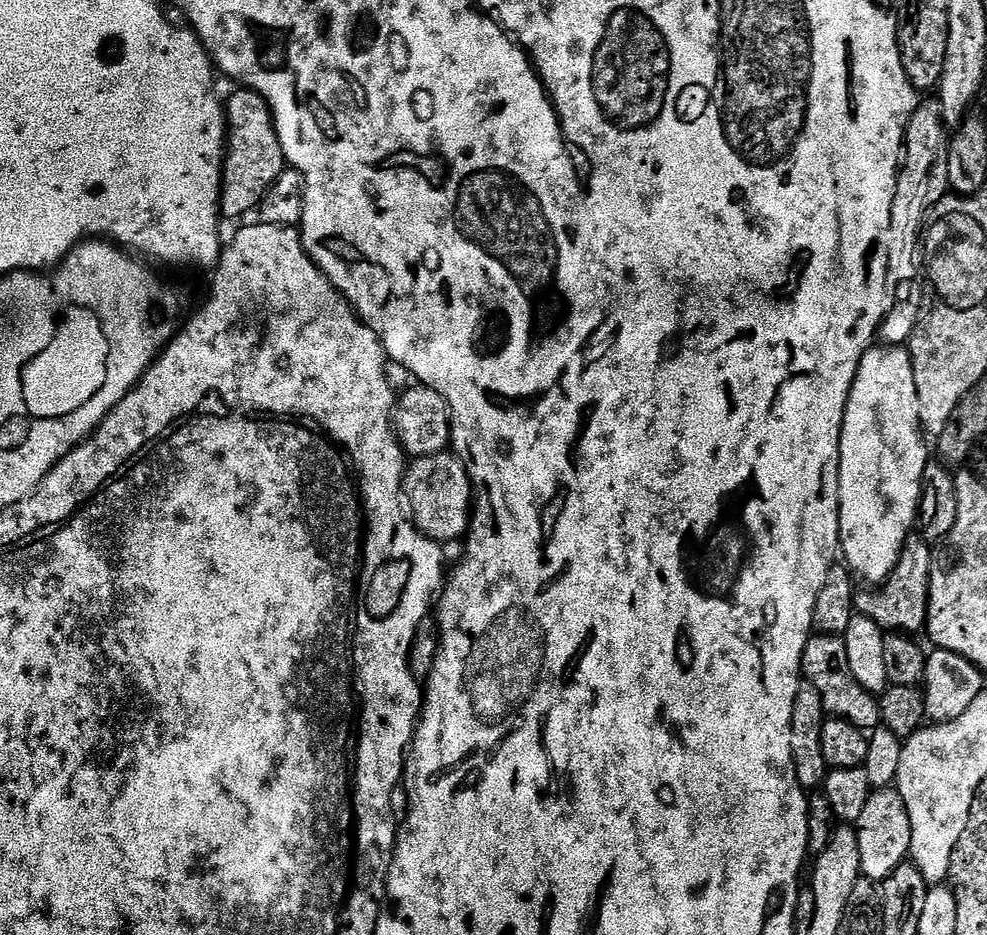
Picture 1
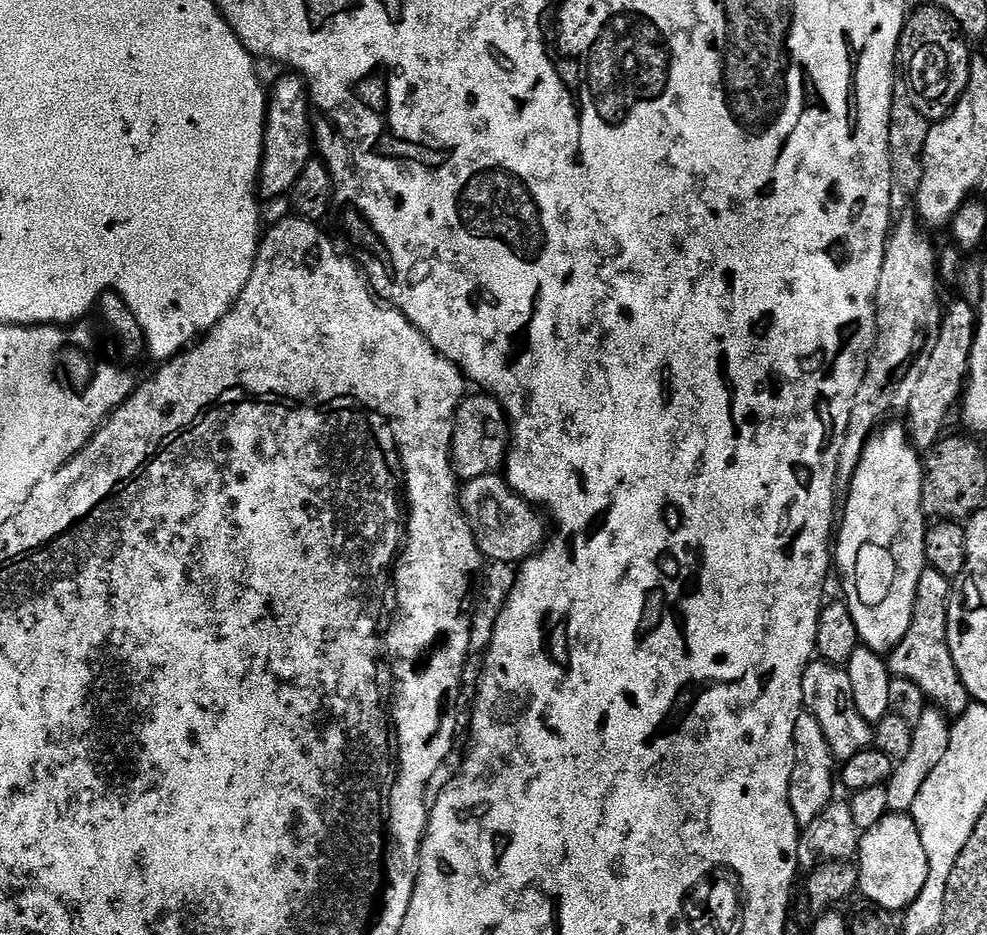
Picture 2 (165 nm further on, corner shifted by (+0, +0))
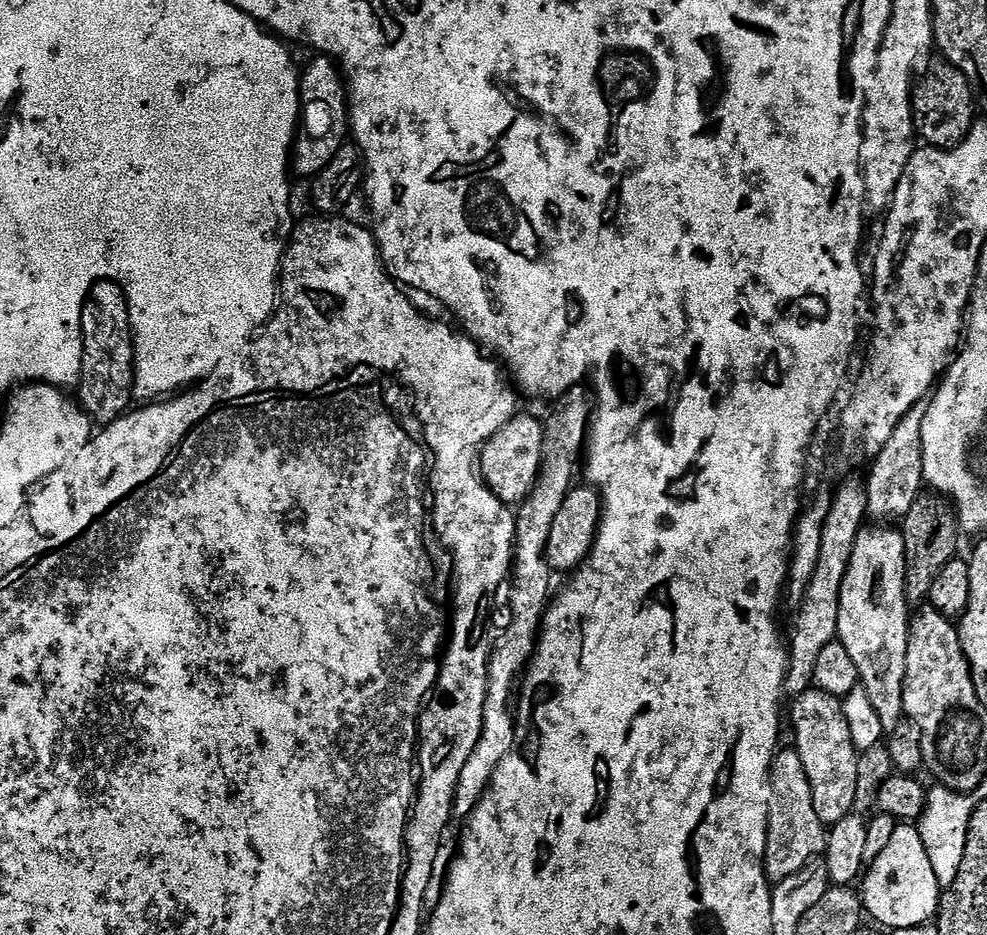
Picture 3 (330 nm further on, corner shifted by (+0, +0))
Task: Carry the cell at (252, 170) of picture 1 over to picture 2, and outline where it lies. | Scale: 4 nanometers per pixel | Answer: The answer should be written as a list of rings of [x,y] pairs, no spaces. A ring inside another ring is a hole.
[[[287,74],[266,96],[264,118],[264,160],[260,163],[258,192],[264,196],[287,197],[298,174],[314,156],[314,136],[310,131],[310,101],[307,87],[299,75]]]

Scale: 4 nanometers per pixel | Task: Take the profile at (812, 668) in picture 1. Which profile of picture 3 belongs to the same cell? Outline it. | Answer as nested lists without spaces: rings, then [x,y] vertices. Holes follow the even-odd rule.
[[[813,686],[795,697],[792,704],[792,716],[796,719],[794,749],[801,756],[806,777],[810,780],[814,811],[825,826],[833,826],[854,812],[858,783],[859,755],[851,741],[850,723],[843,713],[843,699]]]

